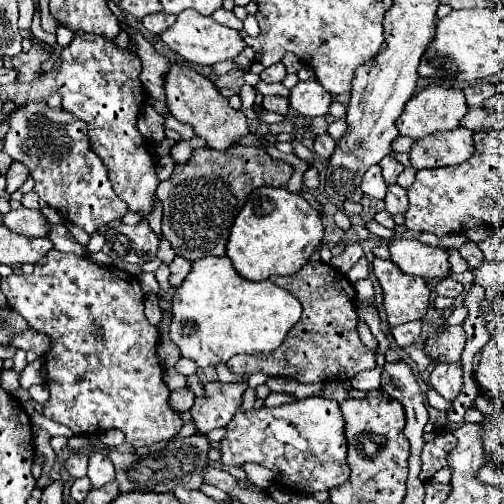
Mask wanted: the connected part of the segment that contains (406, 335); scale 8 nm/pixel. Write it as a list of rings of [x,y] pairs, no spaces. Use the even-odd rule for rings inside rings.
[[[411,321],[411,323],[403,323],[403,325],[397,325],[397,327],[391,327],[391,335],[395,337],[399,347],[413,345],[421,335],[421,321]]]

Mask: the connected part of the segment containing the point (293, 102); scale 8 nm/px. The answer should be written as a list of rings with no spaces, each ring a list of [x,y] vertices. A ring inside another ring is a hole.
[[[317,79],[299,81],[289,91],[289,105],[301,113],[303,117],[317,117],[327,115],[327,109],[331,105],[333,97],[323,89],[323,85],[317,83]]]

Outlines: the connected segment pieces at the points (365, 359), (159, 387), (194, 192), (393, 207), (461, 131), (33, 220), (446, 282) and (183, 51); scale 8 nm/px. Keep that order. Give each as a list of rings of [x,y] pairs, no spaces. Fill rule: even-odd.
[[[309,261],[297,273],[273,277],[271,281],[301,301],[303,315],[277,351],[267,355],[237,355],[235,359],[229,359],[227,367],[231,373],[245,379],[253,373],[265,373],[269,377],[289,377],[299,383],[341,383],[353,379],[359,371],[375,369],[375,353],[365,347],[357,335],[355,289],[343,273],[331,265]]]
[[[51,249],[39,263],[35,263],[35,269],[33,273],[25,275],[25,273],[13,273],[9,277],[3,277],[1,279],[1,291],[3,295],[7,297],[9,305],[15,307],[29,323],[31,329],[39,331],[39,333],[47,333],[51,337],[51,351],[45,355],[45,365],[47,365],[47,389],[49,389],[49,399],[43,403],[43,415],[47,419],[53,419],[65,427],[69,427],[73,431],[73,435],[99,435],[107,429],[121,429],[127,437],[127,443],[131,443],[133,447],[147,447],[151,443],[157,443],[157,441],[169,441],[173,439],[179,429],[181,429],[181,419],[179,419],[179,413],[175,413],[167,399],[169,399],[169,387],[165,385],[163,381],[163,367],[159,363],[159,357],[157,357],[157,345],[159,345],[159,329],[155,325],[151,325],[143,313],[143,291],[141,291],[141,285],[137,281],[137,277],[113,267],[113,265],[97,265],[93,263],[91,259],[83,257],[75,257],[75,255],[67,255],[67,253],[61,253],[61,251],[55,251]]]
[[[239,145],[233,147],[231,151],[211,151],[209,147],[193,149],[191,161],[187,165],[175,165],[171,177],[167,181],[161,181],[157,187],[157,197],[163,203],[163,235],[171,243],[175,253],[189,261],[197,261],[207,255],[225,255],[233,221],[243,209],[247,195],[261,185],[283,187],[287,185],[291,175],[293,175],[293,167],[289,163],[277,161],[269,157],[265,151],[255,147]]]
[[[391,185],[389,191],[387,191],[387,197],[385,197],[385,209],[391,215],[401,215],[401,213],[407,211],[407,207],[409,207],[407,191],[401,189],[399,185]]]
[[[465,127],[447,131],[443,135],[429,135],[427,139],[413,143],[413,149],[409,153],[411,165],[415,169],[461,165],[473,155],[475,155],[473,131]]]
[[[17,209],[17,211],[9,211],[7,215],[3,215],[3,223],[25,237],[47,237],[51,233],[51,223],[47,221],[47,217],[41,211],[35,209]]]
[[[445,277],[445,279],[441,279],[441,281],[437,283],[435,291],[437,291],[437,295],[441,295],[441,297],[457,297],[457,295],[463,293],[463,285],[457,283],[457,281],[451,279],[451,277]]]
[[[185,9],[183,13],[179,13],[177,21],[167,31],[163,31],[161,39],[185,61],[199,63],[199,65],[215,65],[221,61],[235,59],[245,49],[245,41],[239,35],[239,31],[219,25],[211,17],[195,13],[195,9]]]

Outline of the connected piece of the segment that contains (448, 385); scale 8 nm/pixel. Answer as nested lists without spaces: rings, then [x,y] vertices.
[[[439,363],[431,371],[429,381],[431,381],[431,387],[441,397],[445,397],[447,401],[453,401],[463,387],[463,369],[457,363]]]

